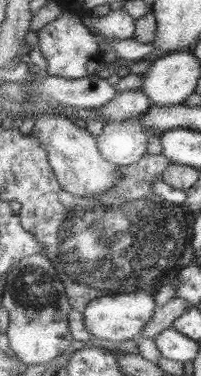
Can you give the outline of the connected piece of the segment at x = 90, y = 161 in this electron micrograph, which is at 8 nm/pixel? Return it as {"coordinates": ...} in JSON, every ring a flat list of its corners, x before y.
{"coordinates":[[38,114,33,125,33,135,40,139,40,145,48,151,48,157,56,177,64,190,75,196,95,196,116,186,116,182,124,176,122,166,108,161,94,137,84,124,66,114]]}

